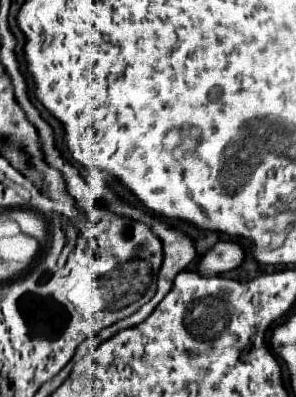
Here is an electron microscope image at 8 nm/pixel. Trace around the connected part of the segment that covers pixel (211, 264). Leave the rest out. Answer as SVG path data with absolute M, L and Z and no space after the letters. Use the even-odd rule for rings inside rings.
M220 241L200 259L200 263L196 265L196 271L204 277L220 275L238 267L242 263L242 257L244 257L244 251L238 243Z

